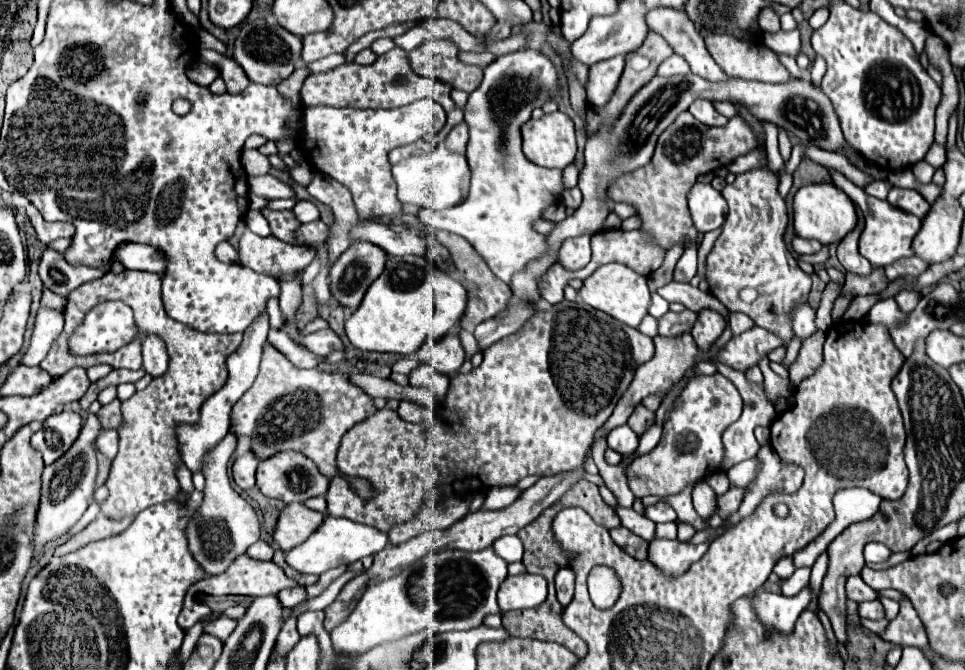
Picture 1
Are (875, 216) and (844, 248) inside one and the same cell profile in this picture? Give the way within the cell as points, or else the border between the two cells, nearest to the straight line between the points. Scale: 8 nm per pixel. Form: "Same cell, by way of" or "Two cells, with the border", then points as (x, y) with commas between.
Two cells, with the border (863, 229), (861, 236), (859, 237), (859, 251), (864, 255), (864, 258), (866, 258), (866, 260), (870, 261), (870, 264), (872, 264), (873, 267)

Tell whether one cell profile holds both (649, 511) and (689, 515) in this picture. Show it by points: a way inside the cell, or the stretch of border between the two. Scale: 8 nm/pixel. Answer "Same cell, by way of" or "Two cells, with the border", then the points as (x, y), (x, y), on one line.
Two cells, with the border (661, 501), (669, 502), (672, 505), (672, 508), (674, 508), (677, 514), (677, 522)

